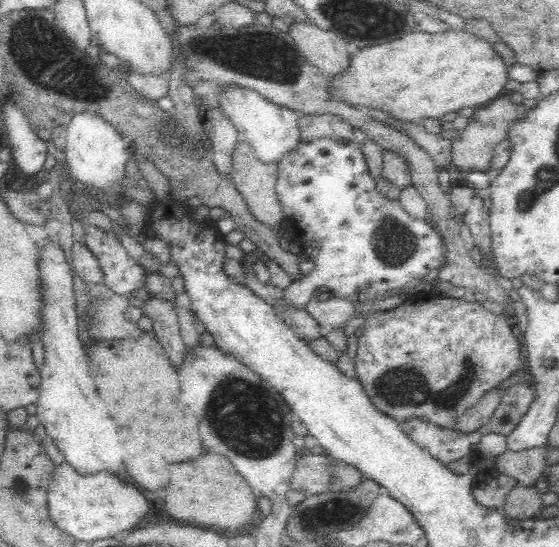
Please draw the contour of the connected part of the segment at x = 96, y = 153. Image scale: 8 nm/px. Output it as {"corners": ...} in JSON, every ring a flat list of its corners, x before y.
{"corners":[[86,111,75,114,67,127,66,148,64,150,66,171,70,178,84,184,89,190,100,190,122,193,124,188,124,168,129,162,127,139,119,135,114,127,102,117]]}

